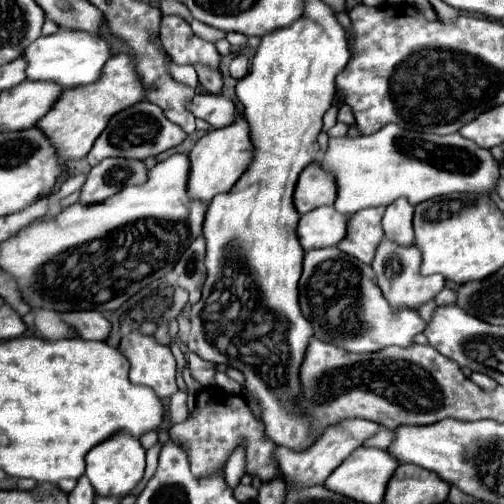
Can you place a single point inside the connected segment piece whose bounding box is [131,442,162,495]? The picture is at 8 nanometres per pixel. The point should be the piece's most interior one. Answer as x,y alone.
152,454

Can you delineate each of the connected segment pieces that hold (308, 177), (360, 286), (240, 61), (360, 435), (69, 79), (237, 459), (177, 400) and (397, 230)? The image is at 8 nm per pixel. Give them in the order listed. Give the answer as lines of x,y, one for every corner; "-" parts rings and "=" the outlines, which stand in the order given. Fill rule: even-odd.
311,162
297,180
293,200
299,214
305,214
319,206
333,206
335,180
331,180
331,176
319,168
319,162
=
337,246
305,252
303,274
299,280
299,306
313,326
313,336
345,348
347,352
369,354
387,346
407,348
413,338
425,330
427,322
409,308
391,308
373,280
371,266
343,254
=
235,56
233,62
231,62
231,66
229,66
231,78
239,80
239,78
247,76
247,72
249,72
249,60
247,60
247,56
=
353,418
353,420
343,420
341,424
335,424
333,428
327,428
327,432
313,444
309,446
307,450
303,452
293,452
289,448
283,448
283,446
277,446
273,456
275,460
279,462
281,470
283,470
283,476
285,476
285,482
291,486
291,488
311,488
315,484
323,484
325,478
357,448
363,444
363,440
371,438
373,434
377,434
379,430
379,424
371,422
371,420
361,420
361,418
=
59,30
51,36
41,36
39,40
35,40
25,48
23,52
23,58
27,60
25,76
27,80
41,80
41,82
59,84
61,88
75,88
97,80
109,56
111,56
109,44
103,38
91,36
87,32
77,32
77,30
73,32
=
237,446
225,464
225,480
235,488
239,478
245,474
245,446
=
177,390
177,392
171,396
169,416
171,416
171,420
173,420
175,424
187,420
187,416
189,416
189,412
187,412
187,392
=
403,198
389,204
387,212
383,216
385,236
403,246
413,244
413,226
411,226
413,210
415,208
411,204
407,204
407,200
403,200

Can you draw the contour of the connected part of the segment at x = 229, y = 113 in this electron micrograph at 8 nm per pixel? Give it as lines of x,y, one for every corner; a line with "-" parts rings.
197,94
193,102
189,104
189,110
197,116
209,122
213,128
223,128
235,122
237,118
237,108
231,98
219,94

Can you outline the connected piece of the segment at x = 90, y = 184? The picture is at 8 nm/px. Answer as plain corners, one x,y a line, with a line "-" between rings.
107,158
91,168
81,188
81,204
99,204
125,186
137,186
147,180
147,166
141,160

